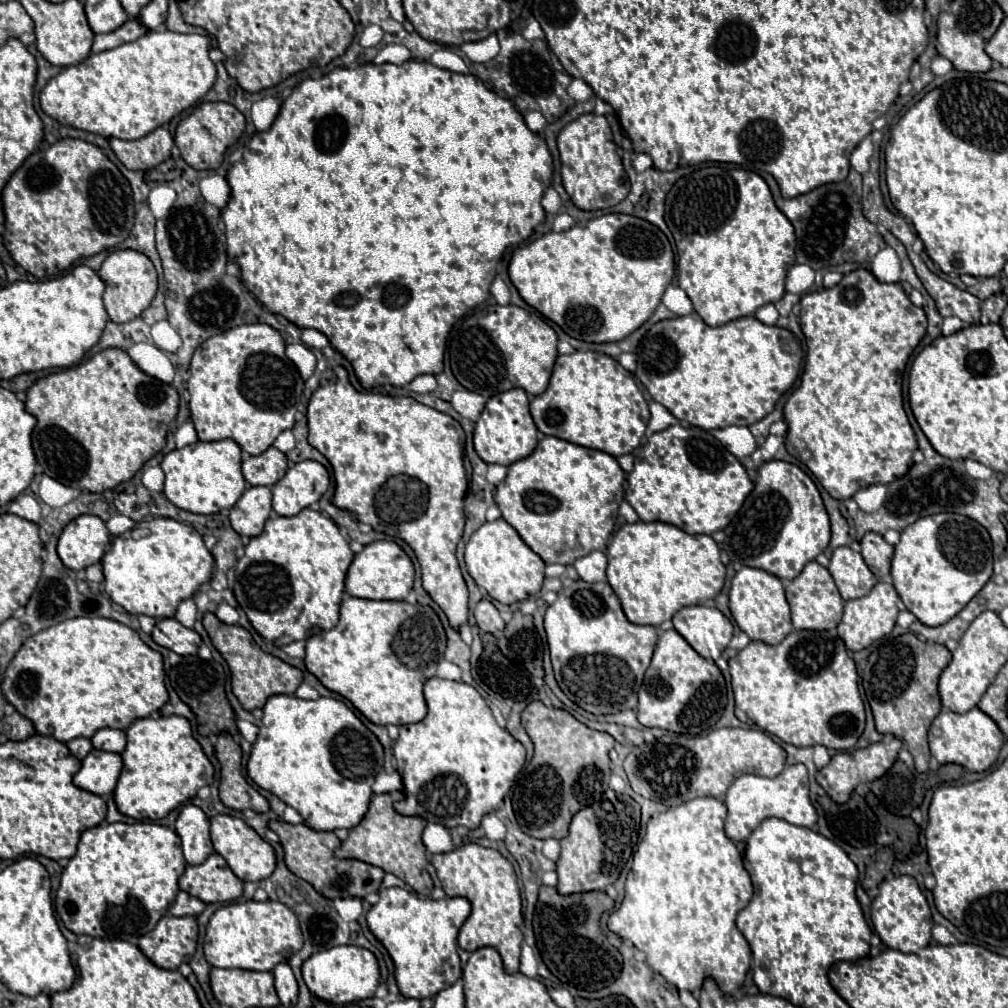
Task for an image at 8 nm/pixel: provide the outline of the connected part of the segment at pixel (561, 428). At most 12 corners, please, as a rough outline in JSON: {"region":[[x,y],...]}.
{"region":[[595,351],[557,357],[531,401],[545,435],[619,457],[641,445],[649,405]]}

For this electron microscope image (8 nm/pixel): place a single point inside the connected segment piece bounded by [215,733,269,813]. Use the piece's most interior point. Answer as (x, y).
(235, 792)

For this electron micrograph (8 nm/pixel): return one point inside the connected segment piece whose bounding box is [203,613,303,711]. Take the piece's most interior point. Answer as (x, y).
(255, 675)

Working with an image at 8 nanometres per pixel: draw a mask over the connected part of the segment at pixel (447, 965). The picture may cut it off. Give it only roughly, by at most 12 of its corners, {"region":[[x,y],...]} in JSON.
{"region":[[379,889],[371,933],[401,995],[435,997],[461,977],[465,897]]}

